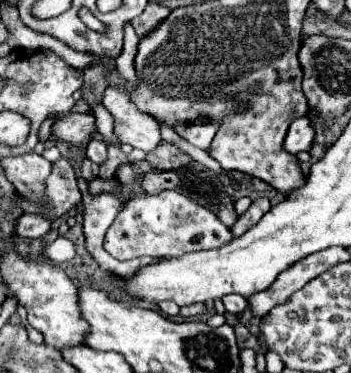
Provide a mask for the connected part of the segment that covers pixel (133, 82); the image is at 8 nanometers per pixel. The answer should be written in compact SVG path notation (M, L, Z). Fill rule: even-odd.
M127 24L125 26L125 46L123 46L123 52L121 56L117 58L117 72L119 76L131 86L135 88L137 86L137 76L135 76L135 54L137 54L137 44L139 44L139 38L135 34L135 30Z

